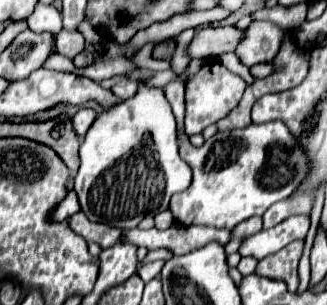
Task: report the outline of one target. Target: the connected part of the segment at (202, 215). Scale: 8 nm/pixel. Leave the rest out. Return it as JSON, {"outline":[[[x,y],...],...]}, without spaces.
{"outline":[[[279,120],[267,124],[249,124],[247,128],[239,130],[217,132],[213,138],[205,140],[201,148],[195,148],[185,136],[179,136],[179,154],[193,170],[191,186],[185,192],[179,192],[171,198],[171,214],[183,226],[203,224],[233,230],[239,222],[251,216],[263,216],[271,204],[291,196],[309,174],[307,150],[297,142],[297,138],[293,138],[289,128]]]}

